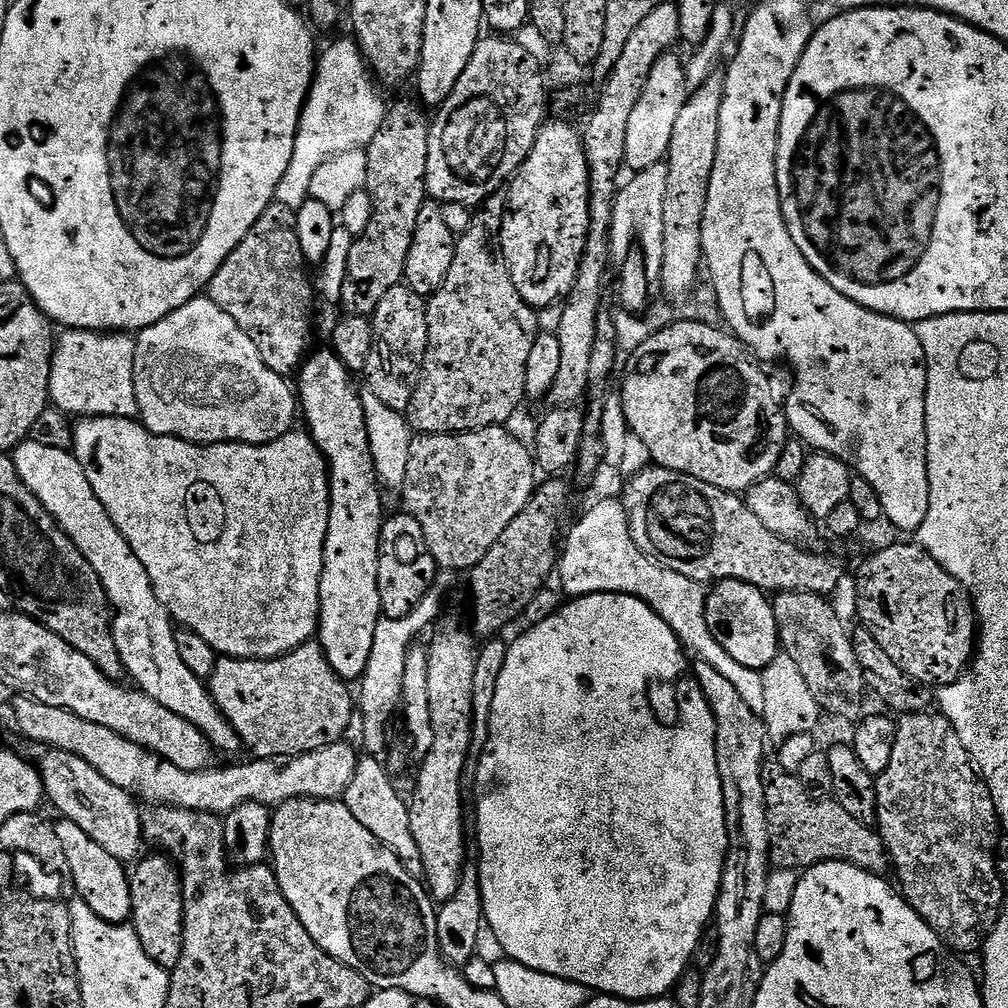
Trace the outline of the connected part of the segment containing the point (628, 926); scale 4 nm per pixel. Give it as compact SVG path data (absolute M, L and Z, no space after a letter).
M607 592L607 593L606 593L606 594L590 594L590 595L589 595L589 596L577 596L577 597L575 597L575 598L572 598L572 599L569 599L569 600L568 600L568 601L567 601L567 602L564 602L564 603L568 603L568 604L564 604L564 605L562 605L562 606L561 606L561 608L560 608L560 609L558 609L558 610L557 610L557 612L556 612L556 613L554 613L554 614L553 614L553 616L548 616L548 617L546 617L546 618L545 618L545 620L540 620L540 621L538 621L538 622L537 622L537 624L536 624L536 625L534 625L534 626L533 626L533 628L532 628L532 629L530 629L530 630L529 630L529 632L524 632L524 633L522 633L522 634L521 634L521 636L520 636L520 637L518 637L518 638L517 638L517 640L516 640L516 641L514 641L514 642L513 642L513 641L511 641L511 643L509 643L509 644L508 644L508 653L507 653L507 654L506 654L506 666L502 666L502 667L501 667L501 668L500 668L500 669L498 669L498 671L497 671L497 672L496 672L496 673L495 673L495 676L496 676L496 685L494 685L494 686L493 686L493 688L492 688L492 709L490 709L490 710L489 710L489 712L488 712L488 741L486 741L486 742L485 742L485 744L484 744L484 753L482 753L482 754L481 754L481 756L480 756L480 765L478 765L478 766L477 766L477 768L476 768L476 840L477 840L477 842L478 842L478 843L480 843L480 877L478 877L478 883L479 883L479 885L480 885L480 893L481 893L481 894L482 894L482 902L483 902L483 903L484 903L484 922L485 922L485 925L486 925L486 928L487 928L487 931L489 931L489 930L490 930L490 931L492 931L492 936L493 936L493 938L494 938L494 939L496 939L496 940L497 940L497 942L498 942L498 943L500 943L500 948L501 948L501 950L502 950L502 951L504 951L504 953L503 953L503 955L504 955L504 956L505 956L505 957L507 957L507 959L510 959L510 960L513 960L513 961L514 961L514 962L518 962L518 963L519 963L519 964L521 964L521 965L522 965L522 966L530 966L530 970L538 970L538 971L539 971L539 972L541 972L541 973L542 973L542 974L550 974L550 975L551 975L551 976L553 976L553 977L554 977L554 978L566 978L566 979L567 979L567 980L569 980L569 981L570 981L570 982L578 982L578 983L579 983L579 984L581 984L581 985L582 985L582 986L586 986L586 987L587 987L587 988L589 988L589 989L590 989L590 990L591 990L591 991L592 991L592 992L593 992L593 993L596 993L596 994L603 994L603 995L606 995L606 996L617 996L617 998L619 998L619 999L620 999L620 1000L659 1000L659 999L661 999L661 998L664 998L664 997L667 997L667 996L668 996L668 995L669 995L669 993L668 993L668 991L670 991L670 990L671 990L671 988L672 988L672 987L674 987L674 986L675 986L675 984L676 984L676 983L678 983L678 982L679 982L679 980L680 980L680 979L682 979L682 978L683 978L683 976L684 976L684 971L686 971L686 970L687 970L687 968L688 968L688 963L690 963L690 962L691 962L691 960L692 960L692 955L694 955L694 954L695 954L695 952L696 952L696 947L698 947L698 946L699 946L699 944L700 944L700 939L702 939L702 938L703 938L703 936L704 936L704 927L706 927L706 926L707 926L707 924L708 924L708 927L709 927L709 925L711 925L711 924L712 924L712 923L713 923L713 920L714 920L714 913L715 913L715 910L716 910L716 899L717 899L717 898L718 898L718 894L719 894L719 893L720 893L720 883L721 883L721 882L722 882L722 874L723 874L723 873L724 873L724 859L725 859L725 858L726 858L726 854L727 854L727 853L728 853L728 831L727 831L727 830L726 830L726 810L725 810L725 809L724 809L724 795L723 795L723 794L722 794L722 778L721 778L721 777L720 777L720 775L719 775L719 774L718 774L718 750L717 750L717 749L716 749L716 723L715 723L715 722L714 722L714 714L713 714L713 713L712 713L712 711L711 711L711 710L710 710L710 706L709 706L709 705L708 705L708 703L707 703L707 702L706 702L706 698L705 698L705 697L704 697L704 695L703 695L703 694L702 694L702 690L701 690L701 689L700 689L700 687L699 687L699 686L698 686L698 682L697 682L697 681L696 681L696 678L695 678L695 676L693 676L693 675L692 675L692 670L691 670L691 667L690 667L690 660L689 660L689 657L688 657L688 656L687 656L687 655L686 655L686 649L685 649L685 647L684 647L684 645L683 645L683 644L681 644L681 643L680 643L680 640L679 640L679 639L678 639L678 638L677 638L677 637L676 637L676 632L675 632L675 630L674 630L674 629L672 629L672 628L671 628L671 627L670 627L670 626L669 626L669 625L668 625L668 624L667 624L667 623L666 623L666 622L665 622L665 620L664 620L664 619L663 619L663 618L661 618L661 616L659 616L659 615L658 615L658 614L657 614L657 613L656 613L656 611L655 611L655 610L653 610L653 609L652 609L652 608L651 608L651 607L650 607L650 606L646 606L646 602L642 602L642 601L641 601L641 600L639 600L639 599L638 599L638 598L634 598L634 597L633 597L633 596L627 596L627 595L626 595L626 594L614 594L614 593L613 593L613 592Z

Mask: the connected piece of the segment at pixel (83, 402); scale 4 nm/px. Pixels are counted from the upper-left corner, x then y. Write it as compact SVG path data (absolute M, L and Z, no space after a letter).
M81 328L61 331L51 351L48 399L72 418L113 416L139 417L134 394L135 339L126 332L87 332Z

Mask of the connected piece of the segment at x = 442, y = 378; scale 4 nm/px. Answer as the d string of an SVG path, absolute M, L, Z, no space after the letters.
M503 191L495 192L480 205L468 229L459 233L454 262L450 274L439 290L427 297L428 345L420 380L412 391L412 401L406 413L409 428L416 434L433 432L475 432L477 428L507 425L508 419L526 400L526 362L536 337L542 331L537 309L524 301L508 273L504 257L500 255L500 231L508 197Z

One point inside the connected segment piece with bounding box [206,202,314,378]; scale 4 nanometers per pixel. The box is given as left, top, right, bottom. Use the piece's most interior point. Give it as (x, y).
(264, 285)

